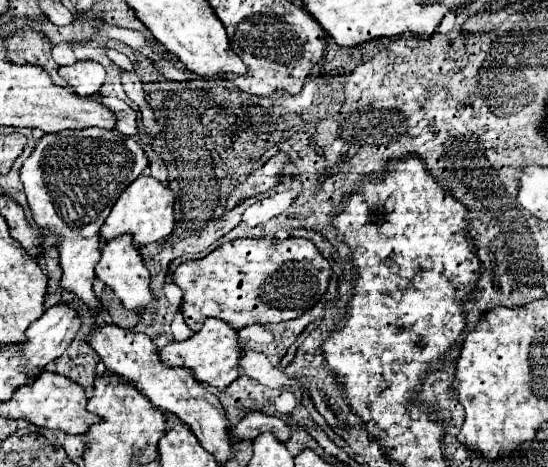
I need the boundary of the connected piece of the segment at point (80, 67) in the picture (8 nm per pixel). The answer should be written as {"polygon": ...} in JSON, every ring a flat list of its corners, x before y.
{"polygon":[[80,60,72,66,62,66,58,72,74,88,78,96,98,94,98,90,104,84,104,76,106,76,104,66,92,60]]}

